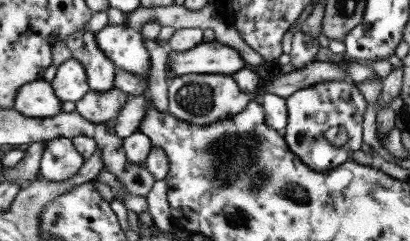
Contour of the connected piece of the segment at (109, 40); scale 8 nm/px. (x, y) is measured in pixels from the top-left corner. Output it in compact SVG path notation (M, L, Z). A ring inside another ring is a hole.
M108 24L95 32L95 42L99 50L103 52L117 69L134 74L138 78L139 76L144 78L144 80L147 80L148 86L149 55L145 47L143 47L142 36L139 32L136 32L125 24L117 26Z

